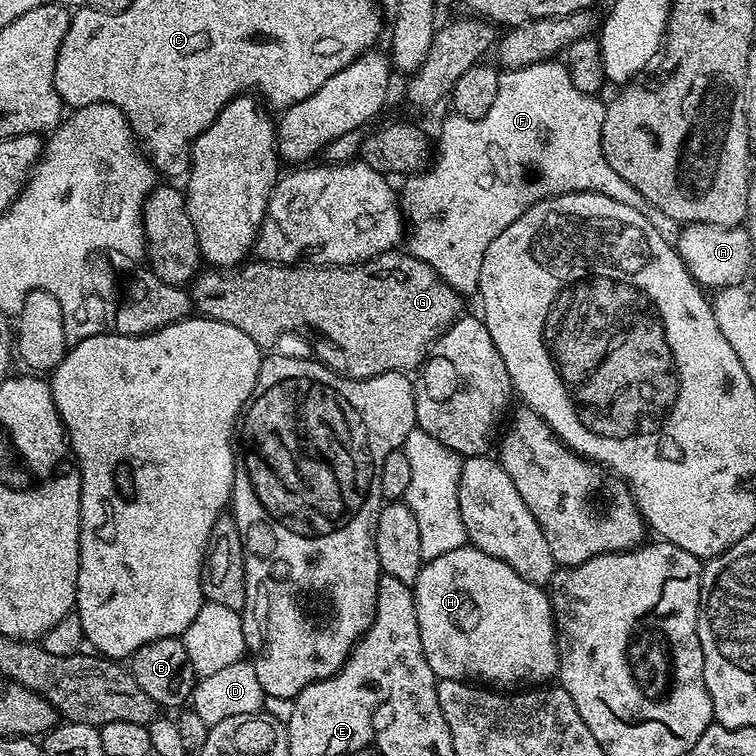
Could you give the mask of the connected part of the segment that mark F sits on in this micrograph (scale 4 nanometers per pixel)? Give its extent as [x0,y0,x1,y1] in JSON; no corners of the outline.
[402,58,682,293]

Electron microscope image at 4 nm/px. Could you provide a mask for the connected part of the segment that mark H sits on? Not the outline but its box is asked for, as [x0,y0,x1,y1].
[414,546,560,686]

